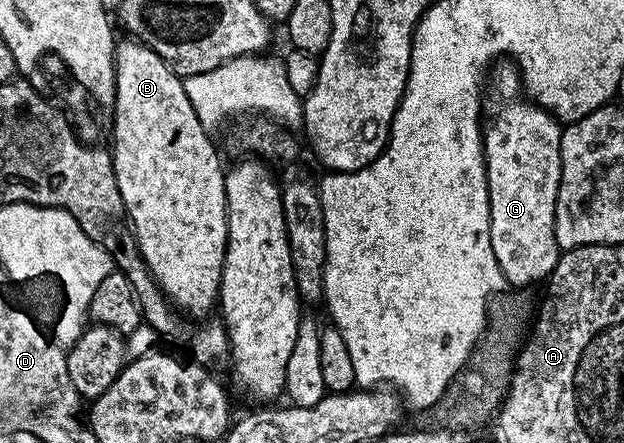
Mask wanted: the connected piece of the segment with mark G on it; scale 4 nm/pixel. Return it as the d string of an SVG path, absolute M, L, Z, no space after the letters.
M531 100L511 102L492 120L492 130L483 135L483 161L487 164L487 187L491 209L491 243L493 256L501 268L506 285L531 288L534 282L550 279L561 253L555 235L555 209L561 184L561 122L552 111Z

